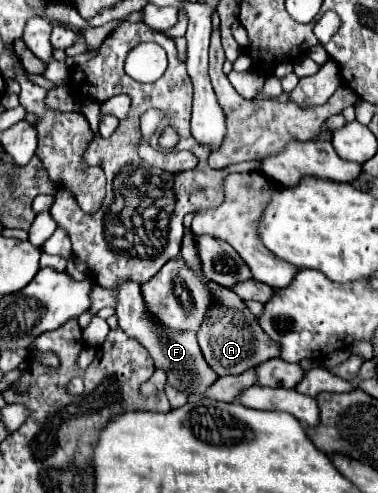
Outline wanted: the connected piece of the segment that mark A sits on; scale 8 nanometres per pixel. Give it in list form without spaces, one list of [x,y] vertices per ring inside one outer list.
[[[208,280],[210,290],[214,298],[218,298],[212,304],[212,310],[204,316],[204,322],[198,330],[198,344],[204,352],[206,362],[218,372],[218,376],[228,376],[228,374],[240,374],[244,370],[256,368],[258,364],[278,358],[280,348],[274,346],[272,338],[268,338],[262,330],[260,324],[256,322],[256,316],[246,308],[244,300],[238,298],[230,288],[224,288],[212,280]]]

